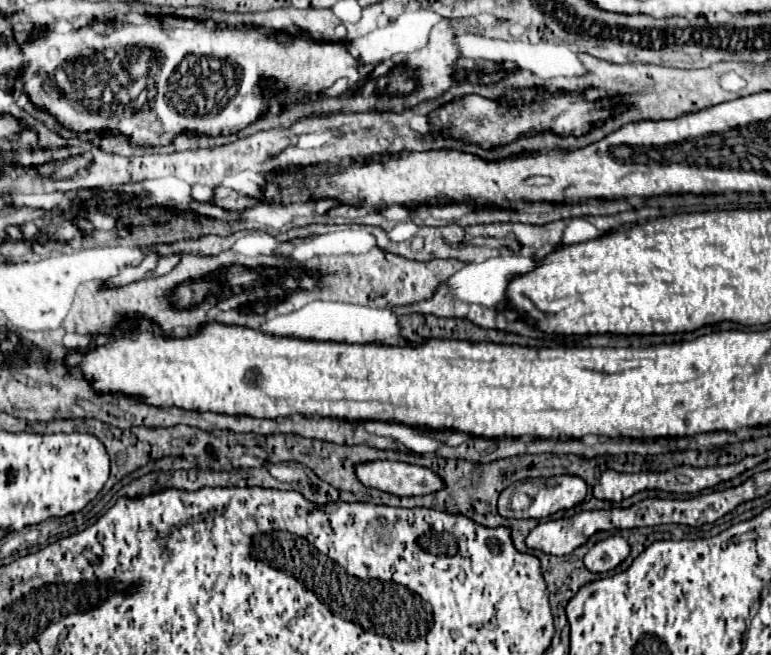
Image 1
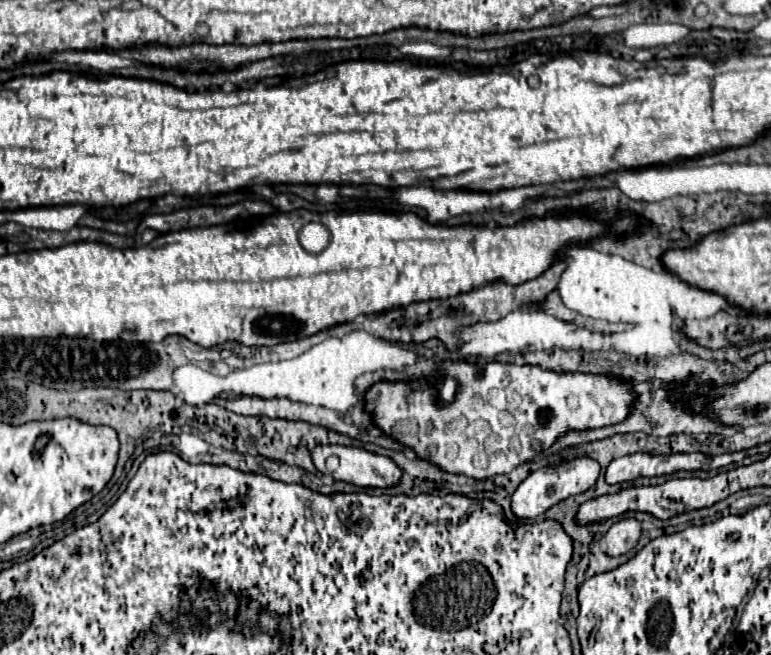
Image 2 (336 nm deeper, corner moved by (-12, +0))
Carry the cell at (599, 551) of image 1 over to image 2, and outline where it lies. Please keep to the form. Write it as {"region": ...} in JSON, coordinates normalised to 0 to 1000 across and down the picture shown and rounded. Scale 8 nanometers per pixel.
{"region":[[[811,791],[798,797],[787,815],[785,815],[785,834],[787,834],[787,846],[790,849],[805,849],[813,846],[831,818],[831,797],[824,791]]]}

